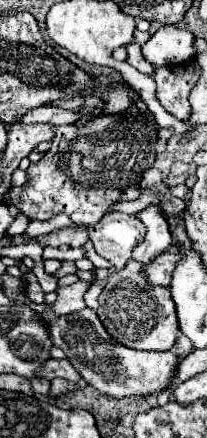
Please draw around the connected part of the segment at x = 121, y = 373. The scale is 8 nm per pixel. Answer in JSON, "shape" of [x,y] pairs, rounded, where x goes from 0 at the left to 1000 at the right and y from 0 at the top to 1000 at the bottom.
{"shape":[[[411,703],[333,721],[208,712],[198,726],[237,744],[256,785],[324,808],[324,822],[362,836],[391,863],[430,881],[469,886],[488,900],[517,900],[536,909],[623,909],[623,904],[720,904],[836,886],[836,868],[855,854],[845,804],[681,804],[556,781],[440,703]]]}

